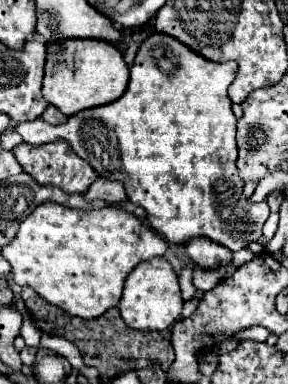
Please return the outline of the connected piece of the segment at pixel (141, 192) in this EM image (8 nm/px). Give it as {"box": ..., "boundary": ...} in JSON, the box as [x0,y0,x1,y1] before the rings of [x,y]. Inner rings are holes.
{"box":[16,33,270,251],"boundary":[[[152,33],[138,49],[130,69],[128,89],[120,99],[80,111],[68,117],[62,125],[50,125],[36,119],[20,123],[16,131],[30,145],[44,145],[58,139],[70,143],[70,147],[86,159],[100,177],[120,181],[126,187],[128,199],[146,211],[148,225],[162,233],[170,243],[184,245],[192,237],[206,237],[230,251],[240,251],[262,239],[262,227],[270,209],[266,201],[244,201],[244,181],[236,171],[236,117],[232,113],[232,101],[228,99],[228,87],[236,79],[236,71],[238,65],[234,61],[208,61],[172,37]]]}

